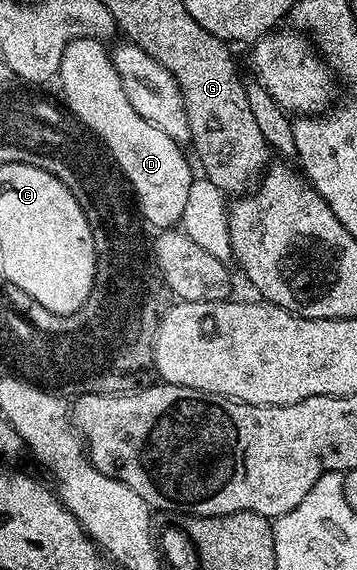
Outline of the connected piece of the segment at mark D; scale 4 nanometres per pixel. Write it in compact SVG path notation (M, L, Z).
M86 37L75 39L65 48L59 74L63 101L73 101L71 109L77 109L77 113L81 113L81 117L85 117L85 121L89 121L89 125L93 125L93 129L97 129L97 133L101 133L101 137L113 145L113 153L121 157L121 165L129 169L129 178L133 185L137 185L137 194L141 196L143 215L148 218L148 224L153 227L176 226L183 215L183 206L187 204L187 191L191 191L191 183L195 180L194 166L191 161L189 166L181 150L184 148L178 141L171 139L167 131L155 127L155 123L140 117L135 107L131 107L131 99L127 99L127 91L123 91L123 83L119 79L119 71L115 71L113 66L110 50L105 48L102 42Z

